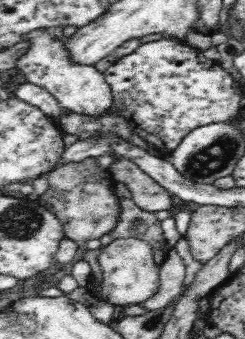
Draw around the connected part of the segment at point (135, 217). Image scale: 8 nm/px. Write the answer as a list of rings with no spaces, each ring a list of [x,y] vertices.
[[[115,183],[114,190],[117,191],[120,204],[119,221],[113,231],[100,237],[100,248],[109,245],[116,239],[137,238],[151,245],[154,249],[155,266],[160,266],[171,251],[171,247],[163,238],[161,220],[157,218],[155,212],[148,212],[140,208],[132,200],[125,184]]]

